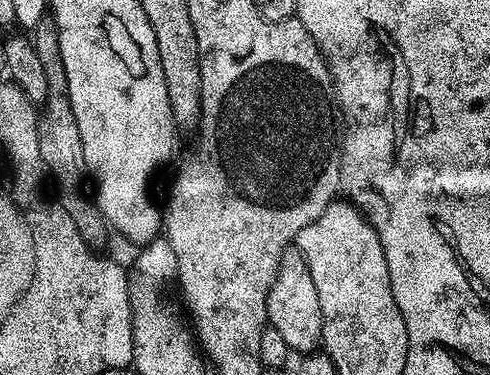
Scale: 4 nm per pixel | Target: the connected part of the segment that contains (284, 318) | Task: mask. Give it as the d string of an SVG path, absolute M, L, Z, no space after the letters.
M289 248L284 251L276 279L270 288L270 296L266 300L266 308L268 325L277 330L282 340L286 340L293 355L309 356L321 349L324 340L322 307L318 304L318 292L314 288L314 279L310 277L310 268L306 268L306 262L299 250Z

